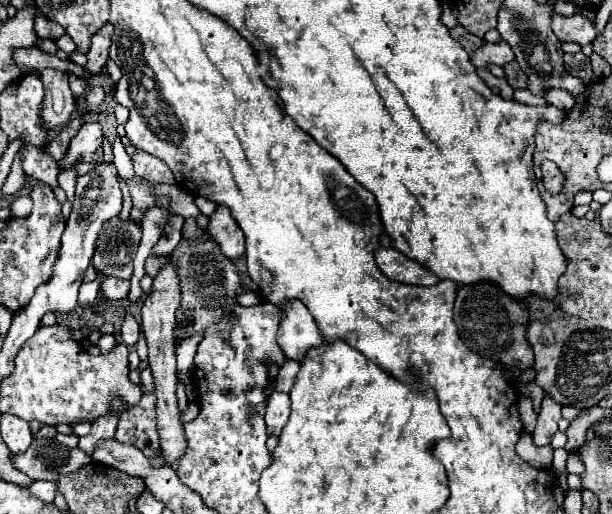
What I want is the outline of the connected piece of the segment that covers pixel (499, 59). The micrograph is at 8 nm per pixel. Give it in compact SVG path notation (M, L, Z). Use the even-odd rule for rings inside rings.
M501 42L501 44L485 44L471 56L471 62L477 68L487 68L489 64L505 66L511 60L513 60L513 50L505 42Z

